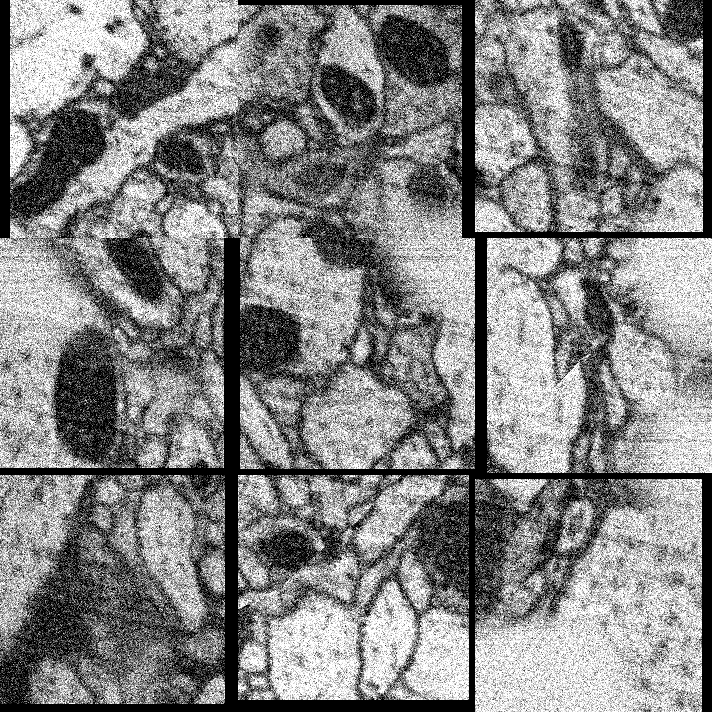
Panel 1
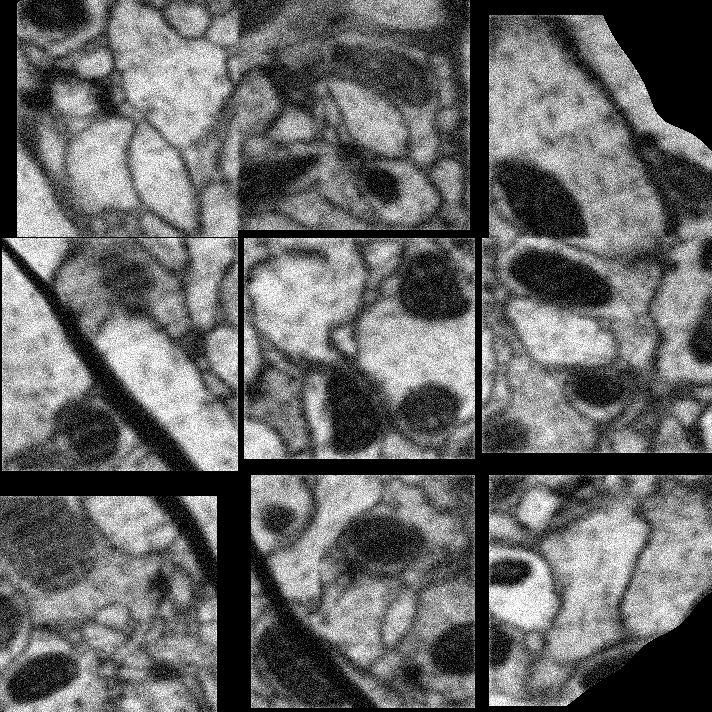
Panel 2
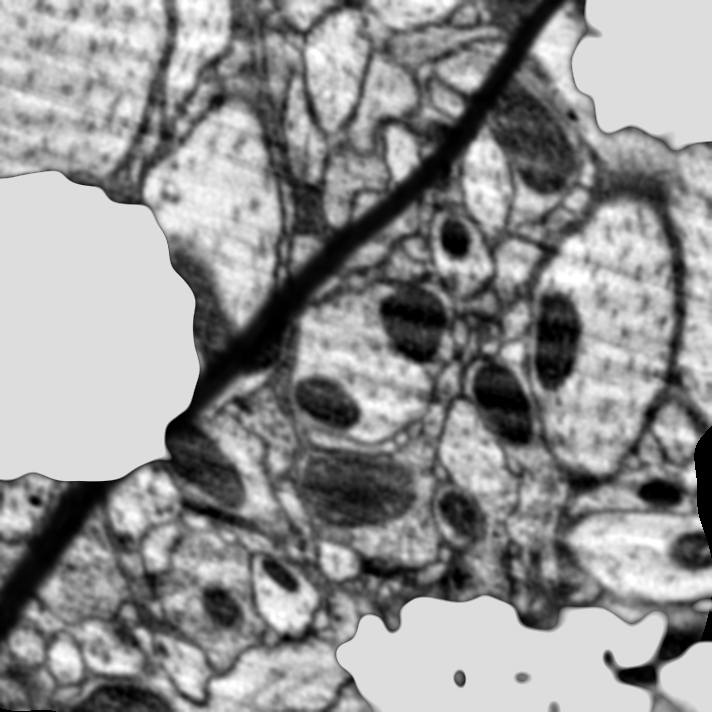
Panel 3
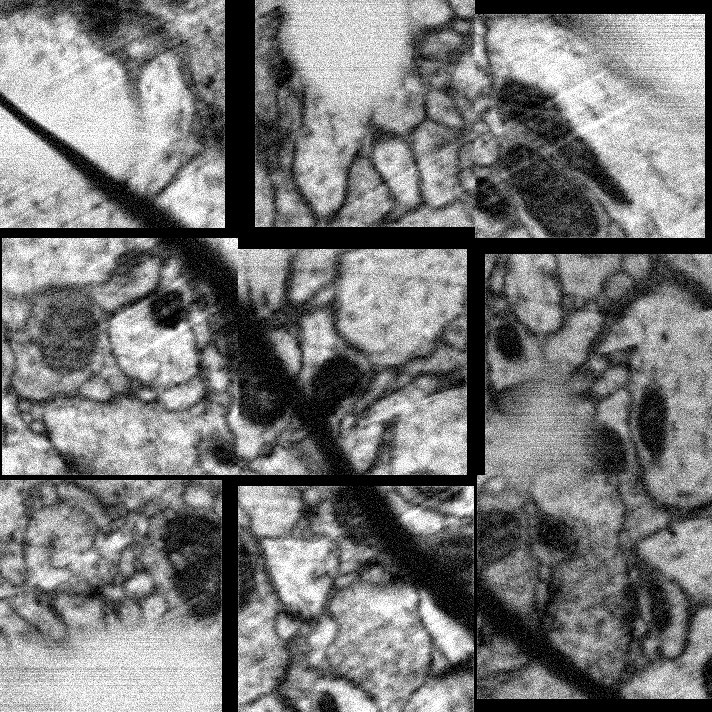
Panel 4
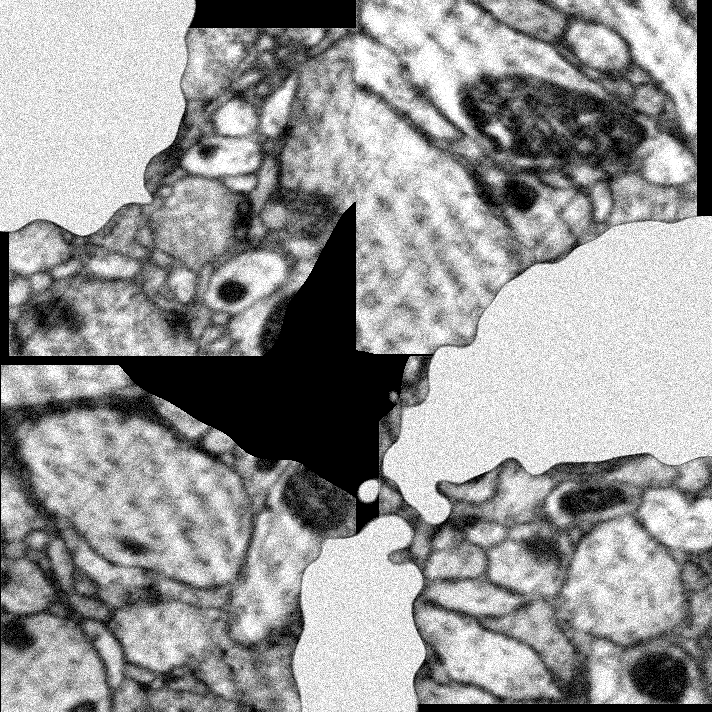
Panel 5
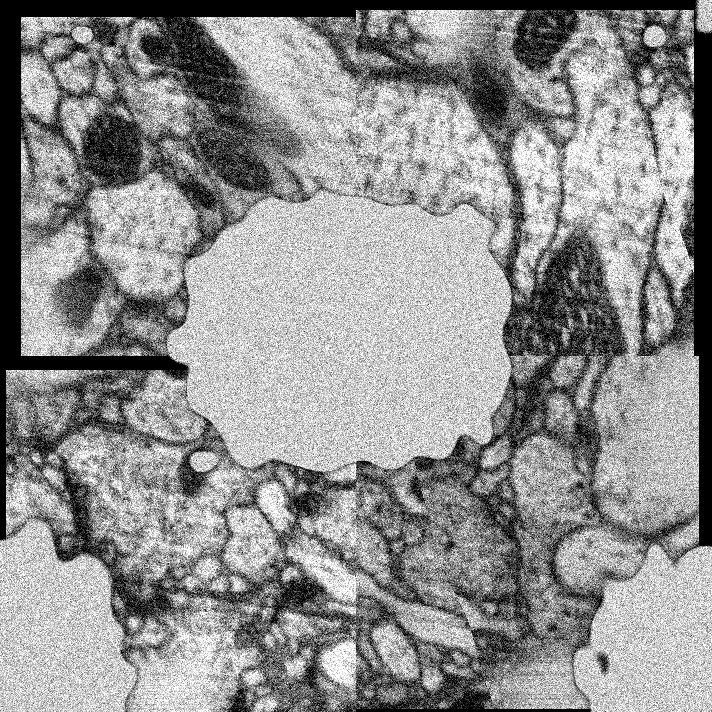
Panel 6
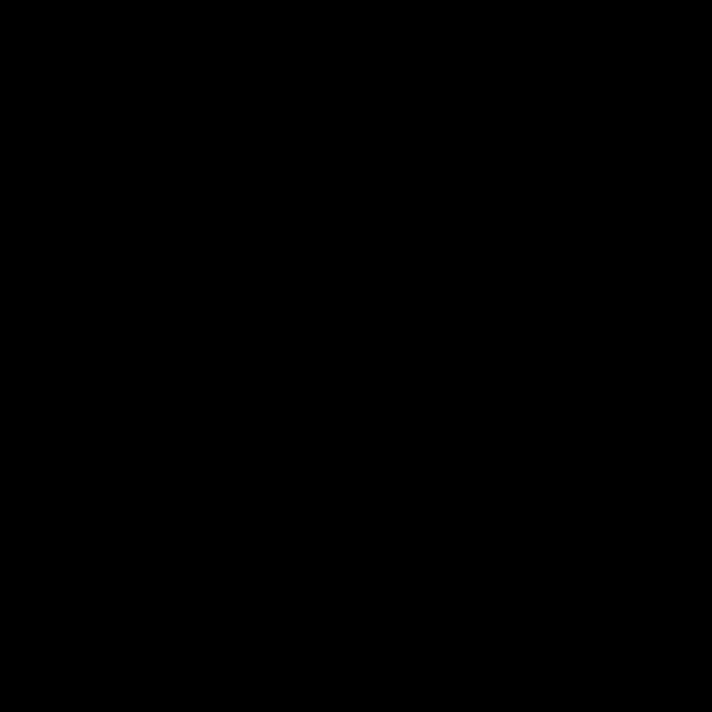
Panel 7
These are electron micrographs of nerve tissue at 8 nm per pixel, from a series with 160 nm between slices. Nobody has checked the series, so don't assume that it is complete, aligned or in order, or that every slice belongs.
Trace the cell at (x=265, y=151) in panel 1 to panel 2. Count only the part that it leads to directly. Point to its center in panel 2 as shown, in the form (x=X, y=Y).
(x=538, y=507)

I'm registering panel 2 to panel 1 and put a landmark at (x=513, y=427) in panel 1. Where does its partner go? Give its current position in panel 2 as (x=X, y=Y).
(x=174, y=404)

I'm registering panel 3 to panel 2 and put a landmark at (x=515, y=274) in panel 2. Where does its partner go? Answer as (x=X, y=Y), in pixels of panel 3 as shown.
(x=480, y=376)

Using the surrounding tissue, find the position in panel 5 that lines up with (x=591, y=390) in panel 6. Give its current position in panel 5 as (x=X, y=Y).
(x=104, y=555)

